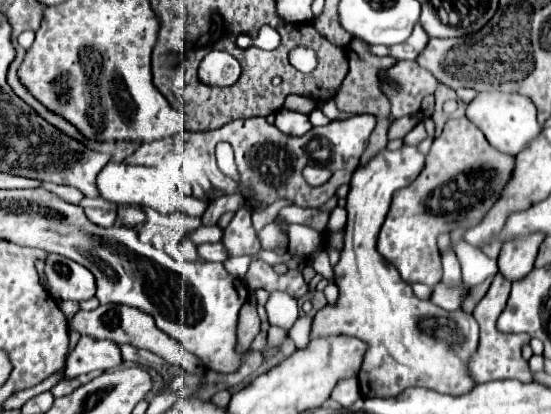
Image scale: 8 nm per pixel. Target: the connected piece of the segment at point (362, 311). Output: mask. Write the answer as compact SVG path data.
M402 146L398 150L384 148L368 164L360 166L354 172L346 204L348 224L344 236L344 250L340 254L340 262L334 266L334 282L340 288L340 298L336 306L324 306L322 310L318 310L318 314L312 320L310 338L346 334L366 342L368 348L364 354L362 370L358 372L358 382L364 396L392 398L402 394L410 386L438 390L440 394L466 394L466 390L474 386L474 382L470 382L470 376L466 374L466 358L478 346L478 322L474 320L474 316L462 310L446 312L444 308L432 302L418 300L410 284L402 282L398 270L390 262L386 262L376 250L378 230L388 214L394 192L410 186L416 180L416 176L422 172L424 158L426 156L418 150L418 146Z

